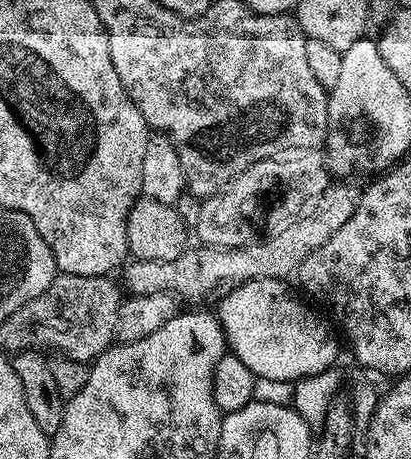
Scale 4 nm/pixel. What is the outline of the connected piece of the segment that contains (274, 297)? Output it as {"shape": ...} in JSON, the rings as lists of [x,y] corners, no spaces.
{"shape":[[[256,279],[244,283],[218,302],[216,316],[226,333],[229,352],[240,359],[240,363],[244,363],[255,377],[297,382],[333,370],[338,361],[338,341],[329,323],[320,314],[313,313],[301,296],[294,297],[293,291],[286,285],[289,284],[283,279]]]}

